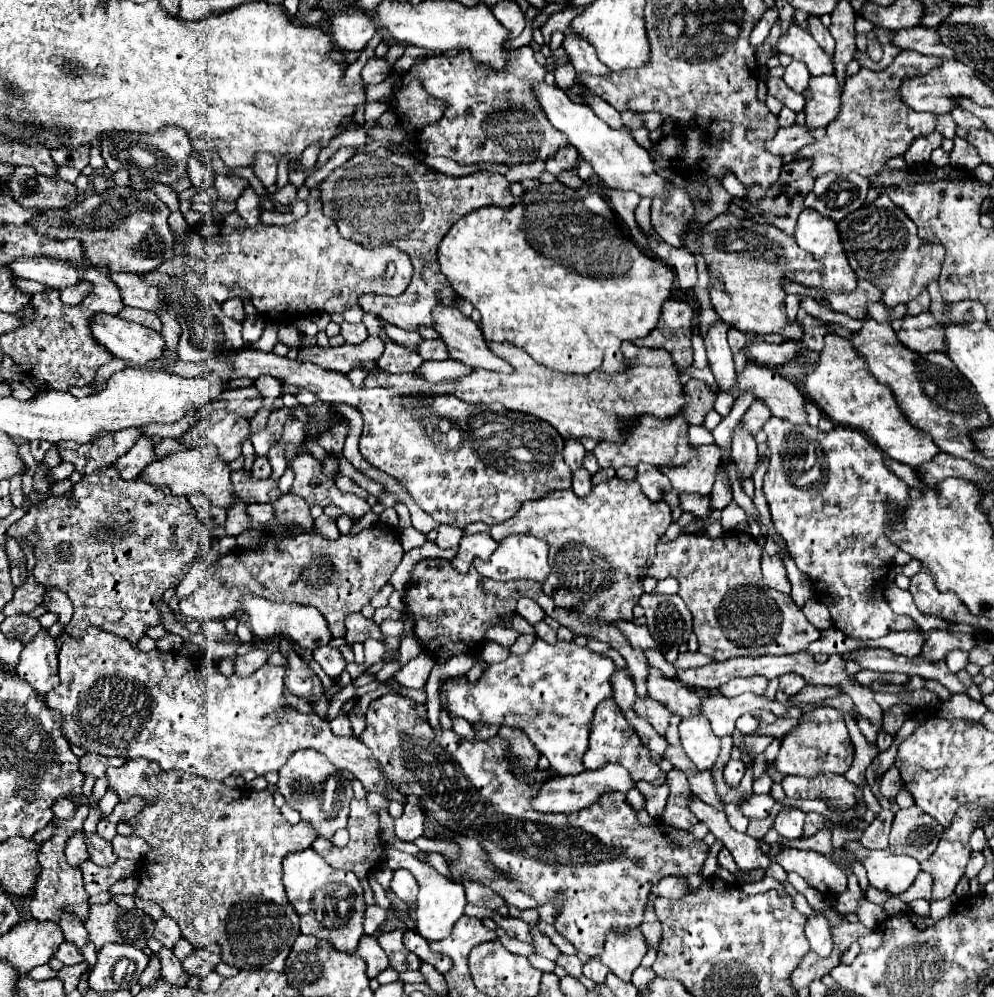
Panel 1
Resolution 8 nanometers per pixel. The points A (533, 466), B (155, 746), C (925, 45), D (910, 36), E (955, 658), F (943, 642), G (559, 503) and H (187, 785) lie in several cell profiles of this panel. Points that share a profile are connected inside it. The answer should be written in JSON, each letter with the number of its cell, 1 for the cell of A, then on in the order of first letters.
{"A":1,"B":2,"C":3,"D":3,"E":4,"F":5,"G":6,"H":7}

